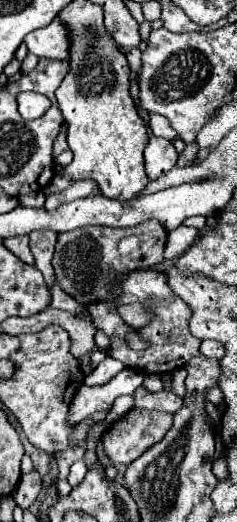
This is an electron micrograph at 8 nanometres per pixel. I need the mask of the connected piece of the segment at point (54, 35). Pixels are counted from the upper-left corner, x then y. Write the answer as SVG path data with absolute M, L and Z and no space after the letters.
M52 20L48 26L32 30L24 42L28 50L40 58L66 60L70 56L70 30L62 20Z

